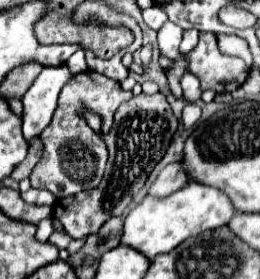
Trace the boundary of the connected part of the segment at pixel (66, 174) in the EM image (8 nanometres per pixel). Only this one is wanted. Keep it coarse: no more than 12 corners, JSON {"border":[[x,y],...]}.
{"border":[[94,71],[62,87],[40,135],[32,187],[56,199],[98,187],[108,149],[78,117],[110,129],[132,93]]}

